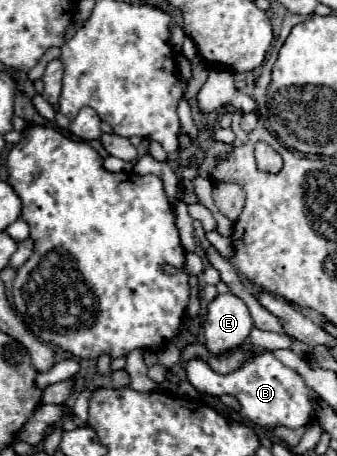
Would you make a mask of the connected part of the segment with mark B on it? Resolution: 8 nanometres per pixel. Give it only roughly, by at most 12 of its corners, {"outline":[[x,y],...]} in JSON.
{"outline":[[272,352],[216,374],[188,360],[200,394],[234,396],[266,430],[300,428],[320,400]]}

